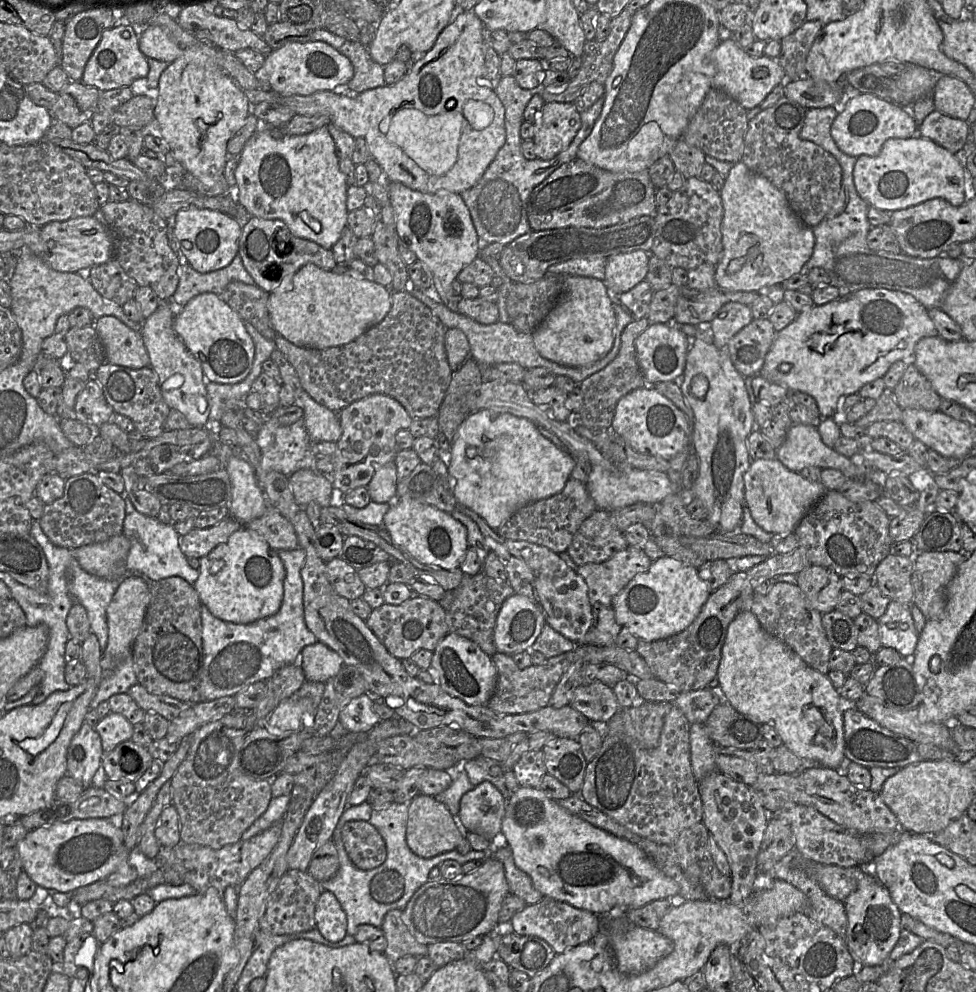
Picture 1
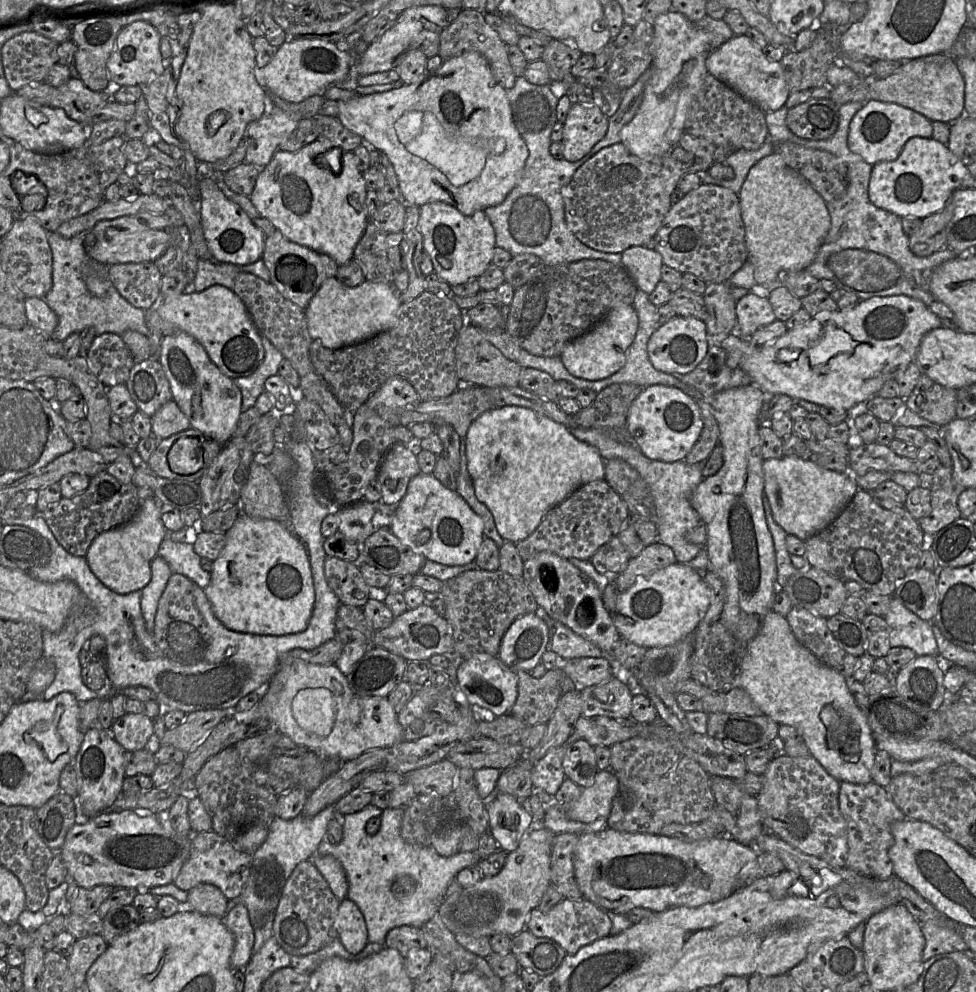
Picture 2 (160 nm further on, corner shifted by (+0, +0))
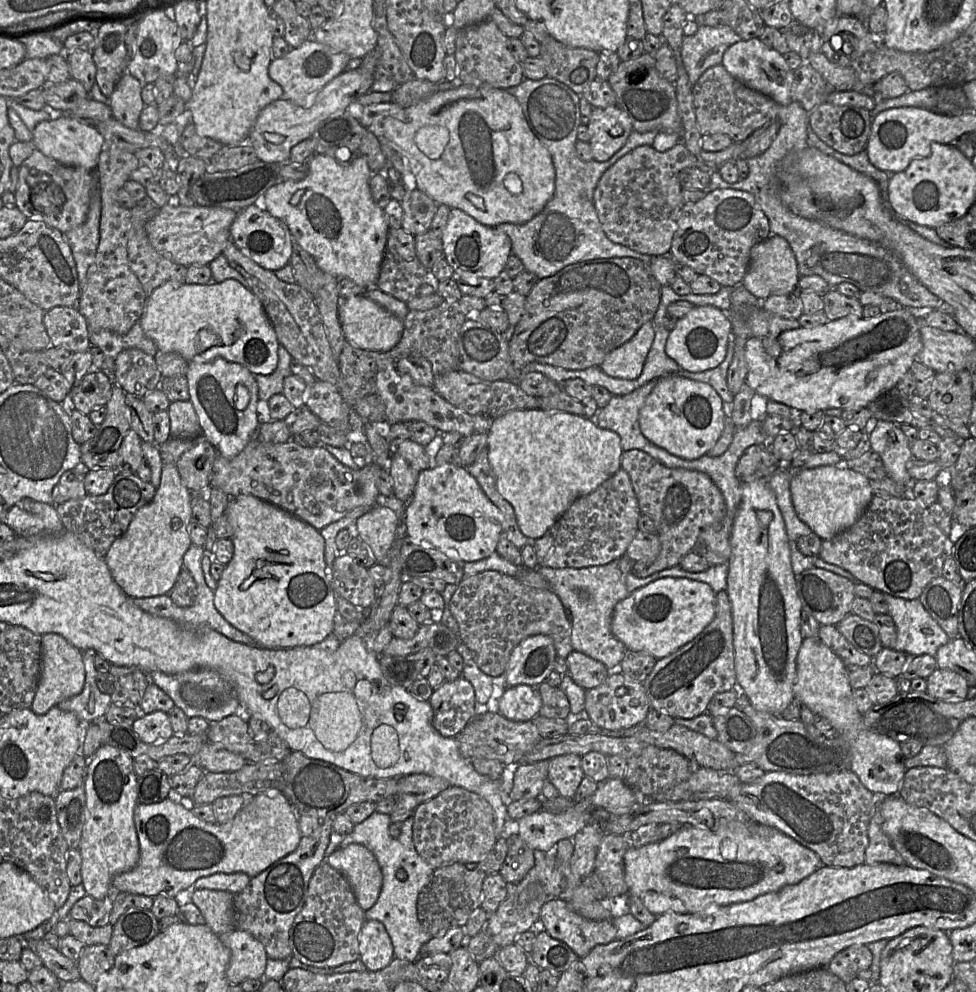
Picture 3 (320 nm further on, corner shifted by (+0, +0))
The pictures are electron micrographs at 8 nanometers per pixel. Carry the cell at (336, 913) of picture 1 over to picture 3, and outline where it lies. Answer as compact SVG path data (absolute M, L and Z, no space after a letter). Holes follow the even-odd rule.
M365 920L358 940L359 959L370 971L384 969L395 958L391 938L379 921Z

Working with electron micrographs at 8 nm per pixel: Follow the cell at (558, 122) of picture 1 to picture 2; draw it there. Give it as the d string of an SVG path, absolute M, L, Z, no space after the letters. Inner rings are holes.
M572 103L563 122L561 158L576 162L607 133L609 117L594 104Z

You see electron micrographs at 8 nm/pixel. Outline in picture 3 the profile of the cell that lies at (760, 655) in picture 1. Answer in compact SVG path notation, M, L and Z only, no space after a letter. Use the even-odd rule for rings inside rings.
M818 637L804 638L797 656L795 700L826 720L836 731L843 752L845 768L852 771L873 793L898 796L907 768L901 754L900 742L868 730L856 706L846 665Z

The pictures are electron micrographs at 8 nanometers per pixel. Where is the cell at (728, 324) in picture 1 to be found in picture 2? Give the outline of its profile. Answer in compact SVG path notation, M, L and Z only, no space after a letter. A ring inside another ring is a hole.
M748 293L735 304L736 324L731 335L749 338L759 327L776 320L772 306L766 296Z

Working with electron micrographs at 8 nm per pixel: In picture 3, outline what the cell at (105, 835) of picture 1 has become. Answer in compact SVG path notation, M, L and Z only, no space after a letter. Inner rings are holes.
M270 791L247 798L247 802L233 820L226 824L210 824L198 819L177 798L168 797L155 804L139 803L134 811L134 823L139 840L140 857L135 868L116 875L112 880L112 891L129 892L155 897L174 898L202 877L215 873L243 872L251 878L257 876L277 860L293 852L302 834L298 825L299 814L284 793Z

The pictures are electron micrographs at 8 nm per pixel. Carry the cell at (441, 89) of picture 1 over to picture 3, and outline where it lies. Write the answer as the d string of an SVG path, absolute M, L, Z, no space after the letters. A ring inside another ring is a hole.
M462 84L457 88L441 90L416 104L405 107L395 117L388 117L381 124L371 124L366 130L373 132L379 140L390 140L401 149L415 176L416 189L427 194L439 205L459 209L485 226L496 227L502 223L526 223L543 210L554 194L555 169L551 156L530 128L518 100L505 89Z

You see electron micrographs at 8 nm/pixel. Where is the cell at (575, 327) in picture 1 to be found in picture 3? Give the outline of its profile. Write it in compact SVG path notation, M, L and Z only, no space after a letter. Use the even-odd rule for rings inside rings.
M646 322L630 340L608 353L599 367L612 377L638 377L653 343L654 334L652 322Z

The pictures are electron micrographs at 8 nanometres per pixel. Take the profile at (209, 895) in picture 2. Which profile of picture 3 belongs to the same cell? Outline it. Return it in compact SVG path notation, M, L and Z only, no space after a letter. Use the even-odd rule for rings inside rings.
M210 889L195 890L192 903L199 908L206 925L215 934L224 934L235 927L234 896L230 892Z

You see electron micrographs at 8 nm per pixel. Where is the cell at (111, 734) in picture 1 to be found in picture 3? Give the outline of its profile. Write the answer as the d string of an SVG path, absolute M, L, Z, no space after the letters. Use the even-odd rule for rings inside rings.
M154 711L136 719L132 728L147 744L160 745L174 735L168 714L162 711Z

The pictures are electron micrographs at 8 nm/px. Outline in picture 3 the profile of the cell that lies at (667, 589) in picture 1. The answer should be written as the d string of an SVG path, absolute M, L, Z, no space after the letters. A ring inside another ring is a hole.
M664 577L629 593L612 614L611 631L627 649L664 658L693 640L716 613L716 593L705 582Z

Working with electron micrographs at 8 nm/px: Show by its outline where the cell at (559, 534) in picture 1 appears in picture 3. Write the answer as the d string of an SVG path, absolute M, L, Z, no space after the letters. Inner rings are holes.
M620 469L591 493L577 498L546 533L533 541L538 567L584 568L615 561L626 554L627 547L639 530L641 515L638 500L628 473Z

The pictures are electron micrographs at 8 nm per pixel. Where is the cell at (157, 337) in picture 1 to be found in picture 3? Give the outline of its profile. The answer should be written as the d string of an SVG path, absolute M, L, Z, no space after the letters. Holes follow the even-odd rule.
M215 358L208 362L188 362L185 377L188 381L189 401L197 414L201 434L215 447L218 454L228 459L236 457L256 435L260 424L260 400L255 375L237 363ZM240 385L246 387L249 393L248 404L242 410L236 407L236 390Z

